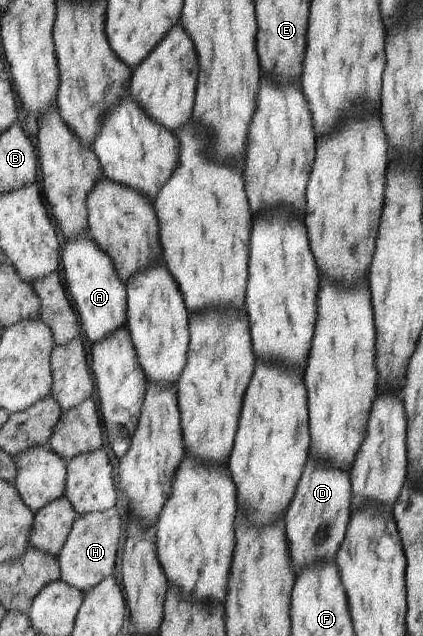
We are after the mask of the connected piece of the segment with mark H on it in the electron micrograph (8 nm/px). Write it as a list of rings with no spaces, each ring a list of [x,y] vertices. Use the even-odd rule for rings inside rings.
[[[112,508],[79,517],[75,521],[67,544],[58,557],[62,580],[86,593],[102,584],[104,580],[112,578],[116,569],[118,551],[120,551],[118,549],[120,539],[122,539],[122,519],[118,509]]]

